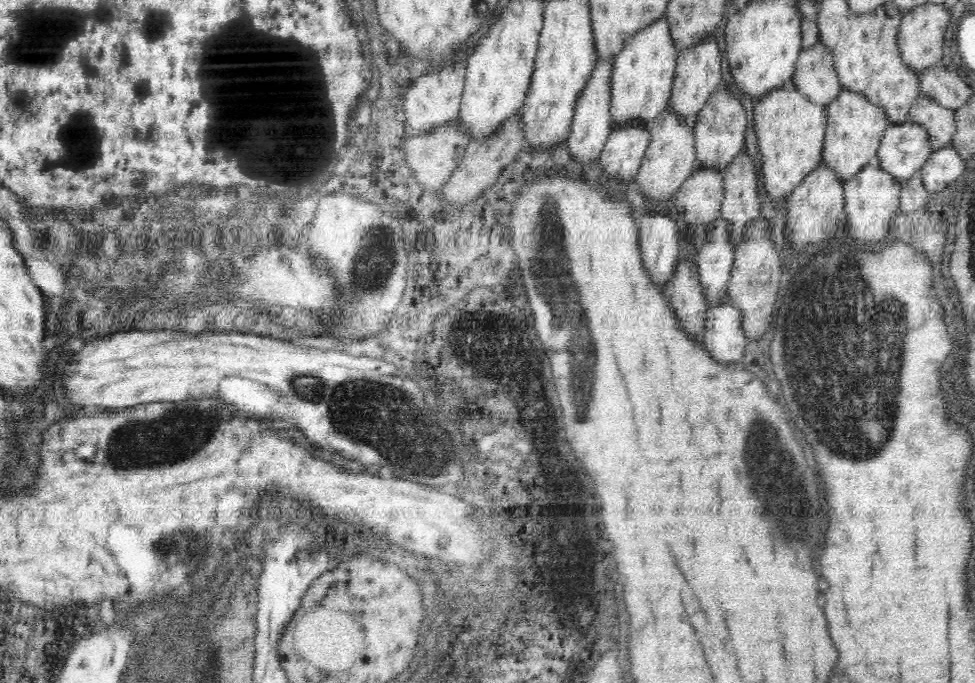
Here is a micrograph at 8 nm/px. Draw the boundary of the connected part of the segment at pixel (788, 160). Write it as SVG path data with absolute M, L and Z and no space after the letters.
M794 86L792 89L777 89L756 100L753 124L762 158L759 178L767 195L778 204L784 203L792 190L822 163L827 107L808 100Z

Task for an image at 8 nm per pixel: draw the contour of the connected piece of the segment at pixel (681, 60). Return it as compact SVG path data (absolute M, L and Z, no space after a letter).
M714 36L706 38L704 42L688 48L688 50L682 50L677 56L673 76L672 96L669 101L671 111L681 118L694 119L704 104L708 102L708 98L712 97L712 94L720 88L722 79L720 66L722 66L722 56Z

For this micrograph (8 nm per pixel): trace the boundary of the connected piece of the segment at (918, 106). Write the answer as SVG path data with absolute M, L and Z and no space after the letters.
M925 95L918 97L912 105L908 121L919 124L928 131L933 151L951 144L957 130L955 110L944 108Z

